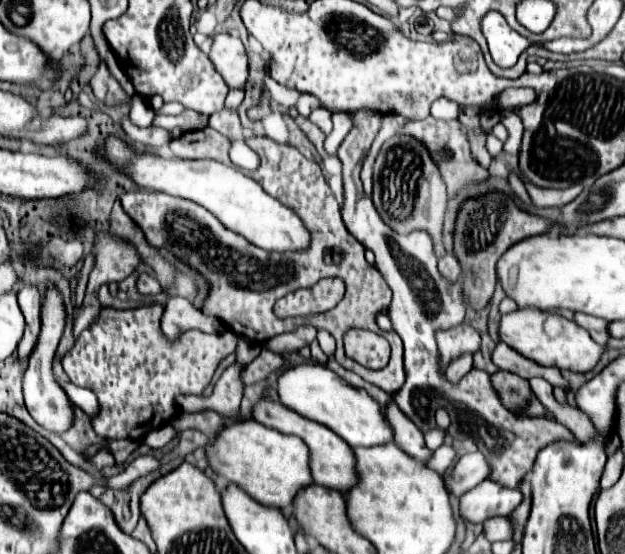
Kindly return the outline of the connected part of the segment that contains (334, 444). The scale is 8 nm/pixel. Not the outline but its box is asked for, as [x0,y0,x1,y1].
[252,400,356,492]

